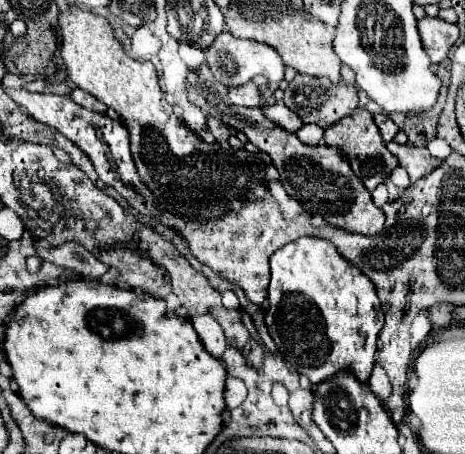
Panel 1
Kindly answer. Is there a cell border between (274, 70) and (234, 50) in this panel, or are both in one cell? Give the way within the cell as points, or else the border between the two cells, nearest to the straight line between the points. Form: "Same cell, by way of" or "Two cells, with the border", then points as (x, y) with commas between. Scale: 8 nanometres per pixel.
Same cell, by way of (253, 59)

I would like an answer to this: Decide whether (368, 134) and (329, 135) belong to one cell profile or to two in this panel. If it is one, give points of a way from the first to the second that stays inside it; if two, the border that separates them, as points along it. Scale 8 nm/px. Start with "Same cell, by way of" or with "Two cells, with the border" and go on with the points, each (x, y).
Same cell, by way of (349, 141)

